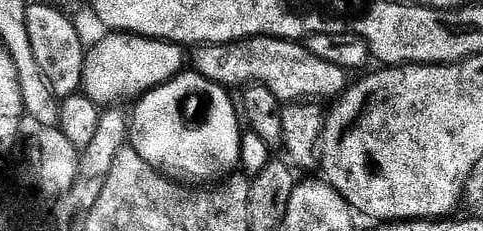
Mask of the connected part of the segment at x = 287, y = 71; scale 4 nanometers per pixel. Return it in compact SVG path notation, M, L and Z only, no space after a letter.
M254 36L248 40L236 40L233 44L203 46L198 52L196 67L206 80L224 86L247 86L258 82L287 106L321 100L331 102L343 96L349 87L348 69L333 66L333 62L325 62L325 58L317 58L317 54L310 52L303 42Z

